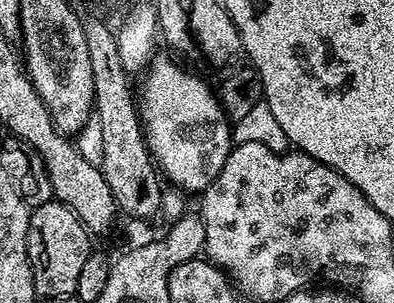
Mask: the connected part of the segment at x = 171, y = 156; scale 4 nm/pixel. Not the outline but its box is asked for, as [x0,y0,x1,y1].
[139,55,234,193]

